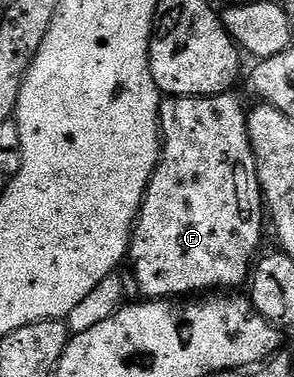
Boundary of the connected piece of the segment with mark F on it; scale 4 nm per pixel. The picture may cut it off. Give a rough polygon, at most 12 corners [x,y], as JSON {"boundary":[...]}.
{"boundary":[[163,99],[129,263],[151,300],[247,283],[254,155],[226,99]]}

